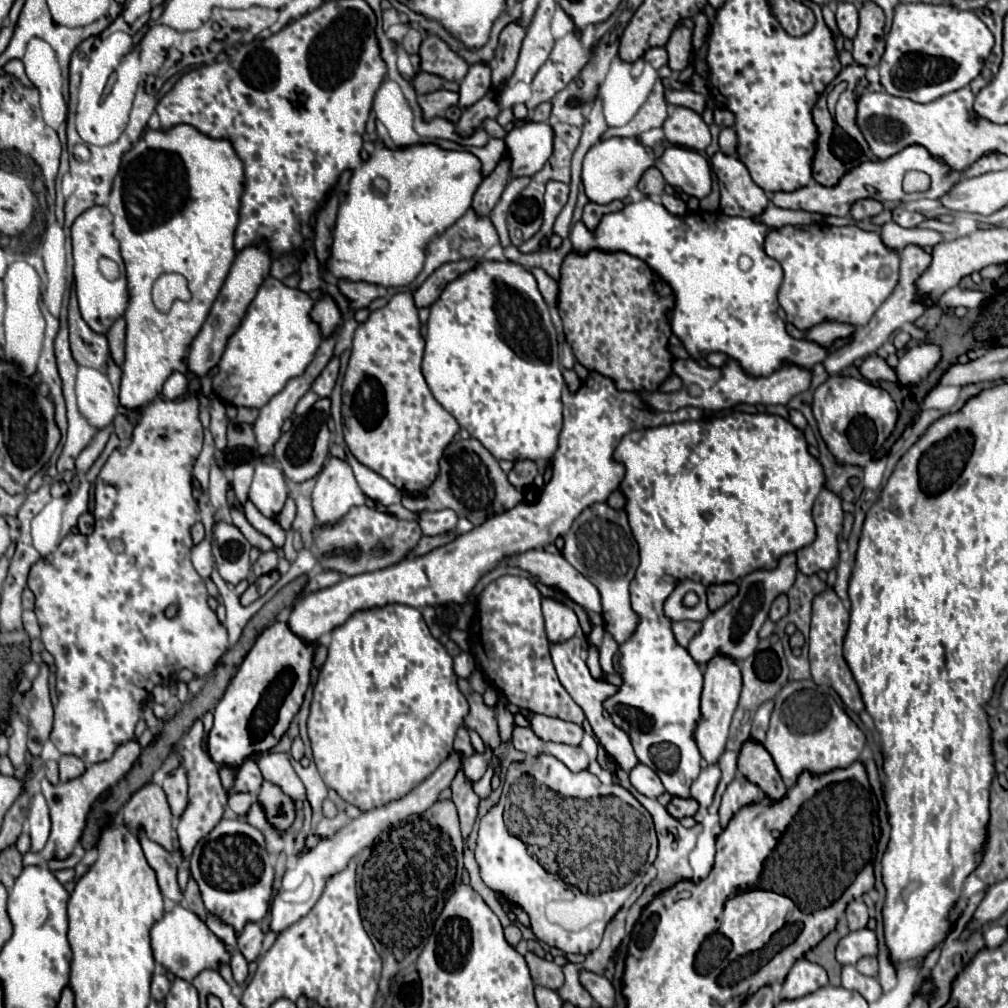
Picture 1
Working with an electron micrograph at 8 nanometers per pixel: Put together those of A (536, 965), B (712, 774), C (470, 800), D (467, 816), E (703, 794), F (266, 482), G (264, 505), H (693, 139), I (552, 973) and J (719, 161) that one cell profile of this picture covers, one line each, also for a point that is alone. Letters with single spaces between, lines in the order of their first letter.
A I
B E
C D
F G
H
J

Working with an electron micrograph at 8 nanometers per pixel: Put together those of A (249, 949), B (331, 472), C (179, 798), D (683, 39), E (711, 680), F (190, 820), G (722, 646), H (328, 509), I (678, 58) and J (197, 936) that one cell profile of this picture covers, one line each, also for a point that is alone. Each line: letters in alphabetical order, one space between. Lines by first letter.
A
B H
C
D I
E
F
G
J

